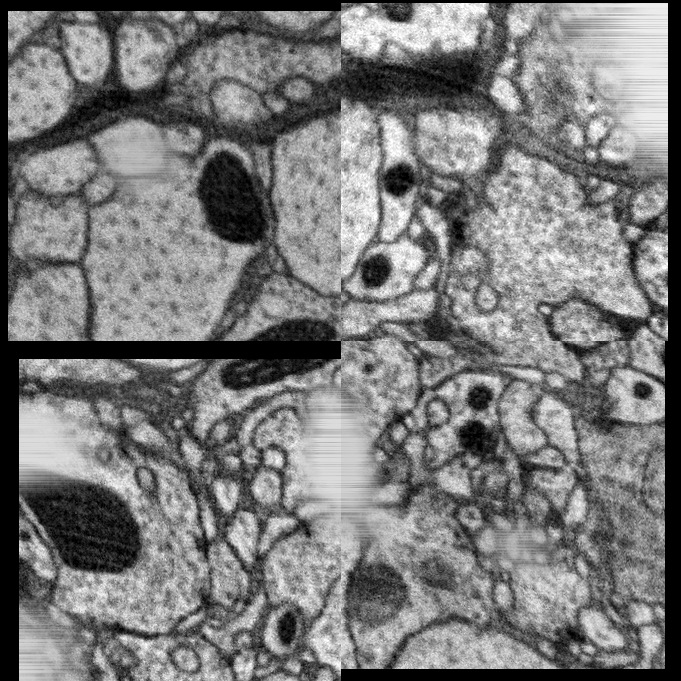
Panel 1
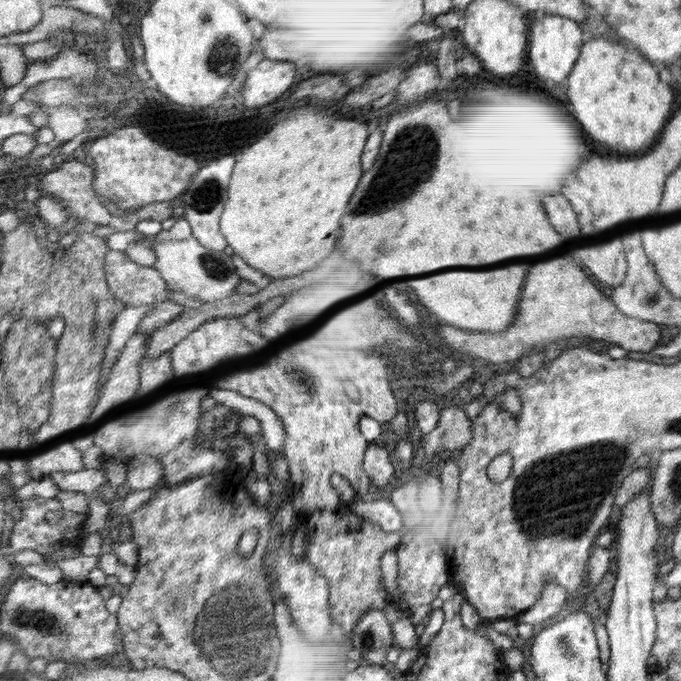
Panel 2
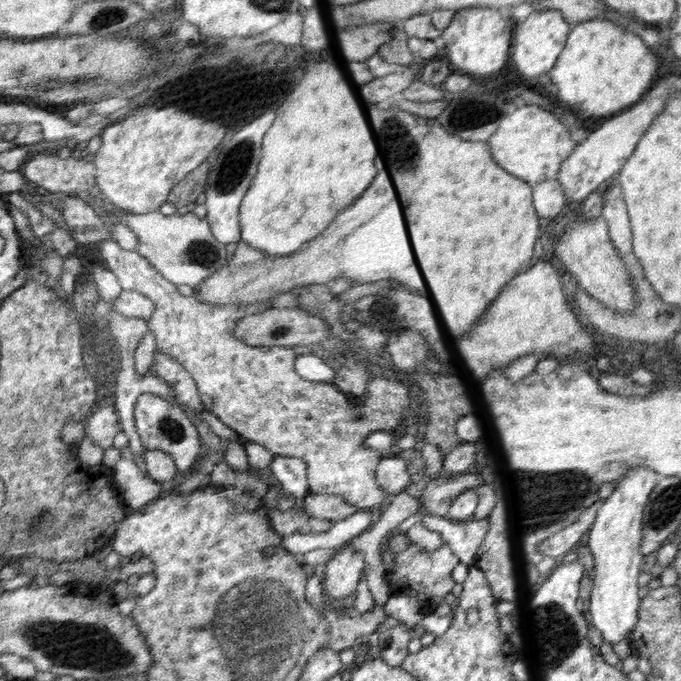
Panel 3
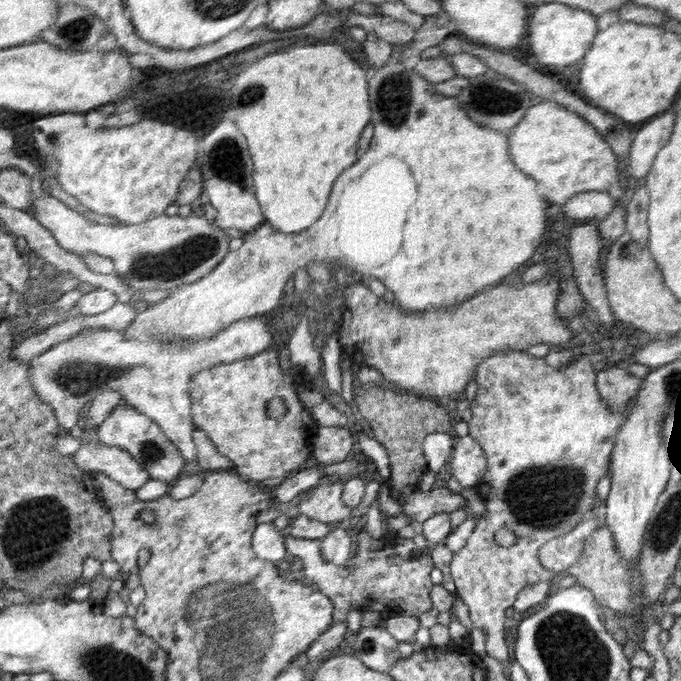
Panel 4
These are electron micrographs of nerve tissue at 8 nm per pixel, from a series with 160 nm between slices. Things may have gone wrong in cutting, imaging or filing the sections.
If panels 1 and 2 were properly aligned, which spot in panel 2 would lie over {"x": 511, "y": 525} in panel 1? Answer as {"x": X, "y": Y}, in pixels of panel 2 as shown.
{"x": 94, "y": 547}

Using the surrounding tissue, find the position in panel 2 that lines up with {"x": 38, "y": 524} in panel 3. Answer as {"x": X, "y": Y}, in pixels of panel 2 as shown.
{"x": 14, "y": 527}

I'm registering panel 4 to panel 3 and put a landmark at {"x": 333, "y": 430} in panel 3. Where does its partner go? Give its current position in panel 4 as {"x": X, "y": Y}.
{"x": 317, "y": 454}

